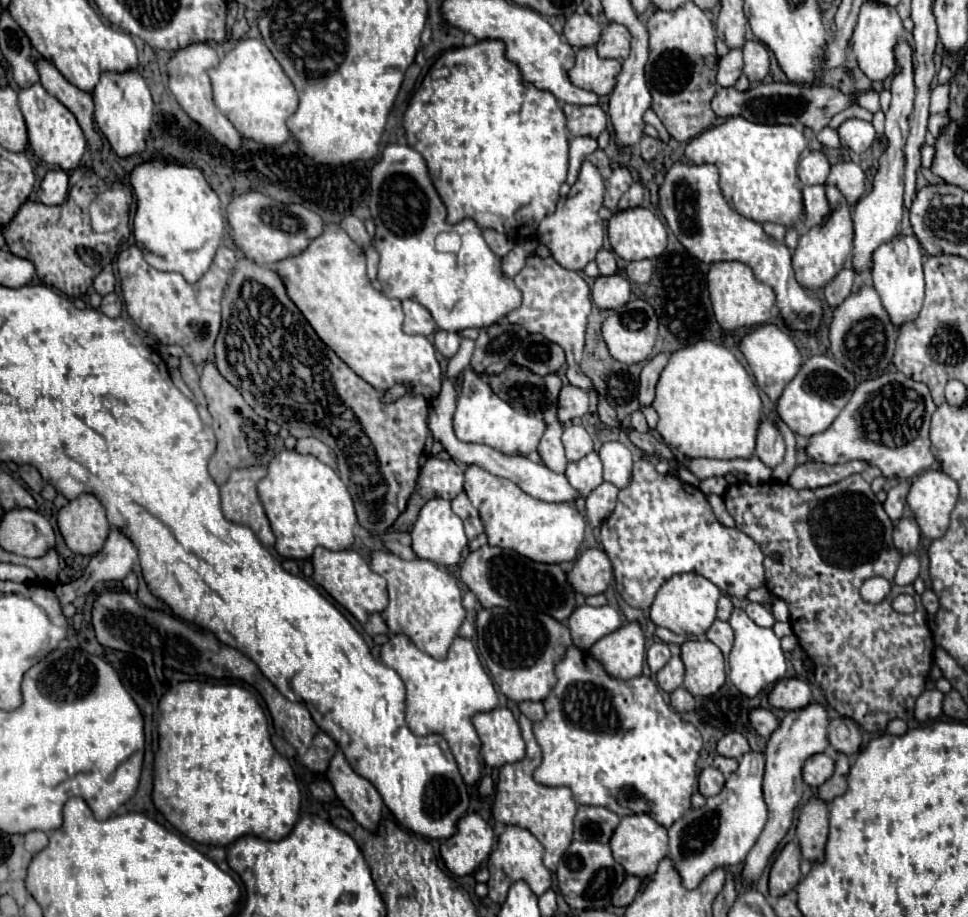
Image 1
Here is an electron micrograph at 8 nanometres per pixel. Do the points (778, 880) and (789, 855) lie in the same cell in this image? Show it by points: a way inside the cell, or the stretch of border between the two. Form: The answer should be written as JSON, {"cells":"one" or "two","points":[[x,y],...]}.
{"cells":"one","points":[[778,867]]}

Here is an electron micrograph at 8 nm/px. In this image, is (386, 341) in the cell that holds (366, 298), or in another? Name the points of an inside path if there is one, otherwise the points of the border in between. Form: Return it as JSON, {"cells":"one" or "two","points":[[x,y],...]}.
{"cells":"one","points":[[382,313]]}

